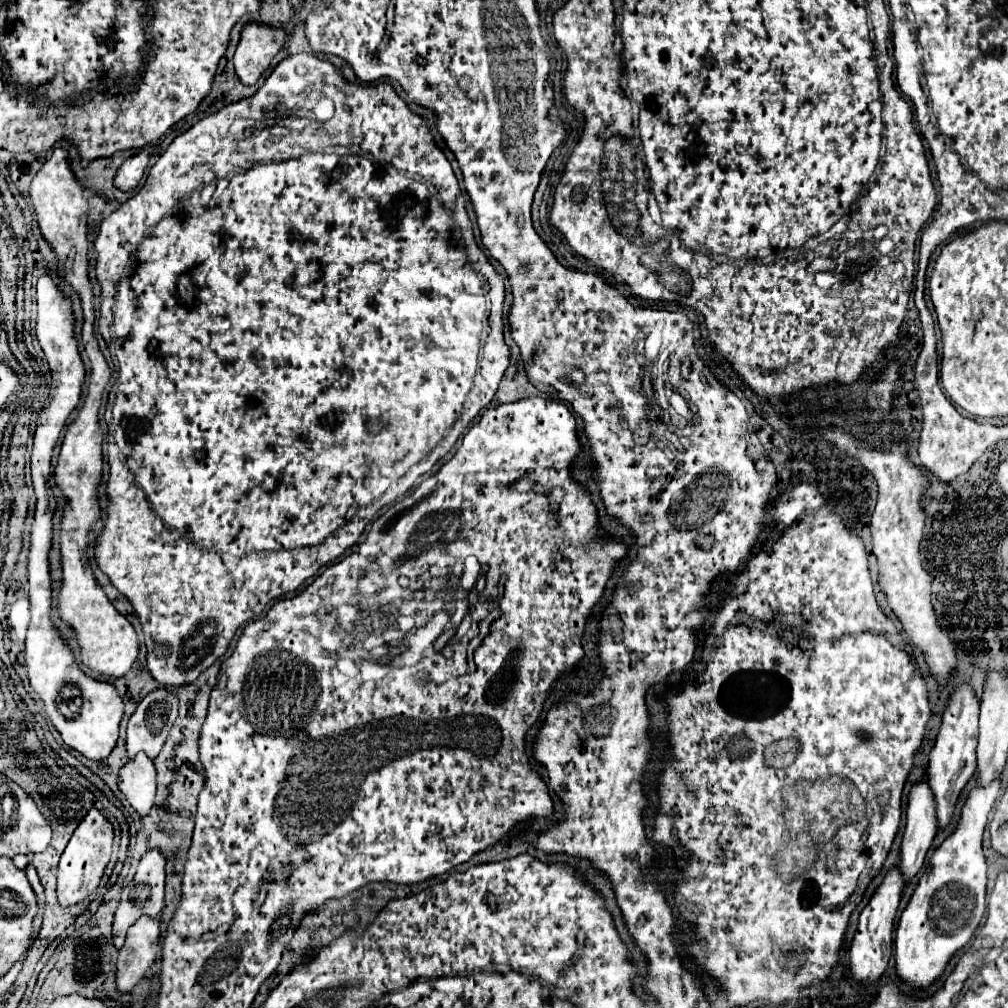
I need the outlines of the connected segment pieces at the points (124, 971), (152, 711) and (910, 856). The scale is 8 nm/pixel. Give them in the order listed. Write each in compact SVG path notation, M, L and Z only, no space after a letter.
M150 917L138 919L126 935L126 943L116 959L116 989L132 991L140 983L156 959L160 949L160 923Z
M158 689L146 695L128 721L126 737L128 759L134 759L136 753L140 751L146 753L150 759L156 759L176 717L178 717L176 695L172 695L166 689Z
M922 779L910 791L906 831L900 845L898 869L900 873L904 873L904 885L910 885L910 881L924 867L924 859L934 841L934 835L936 835L934 797L928 779Z

